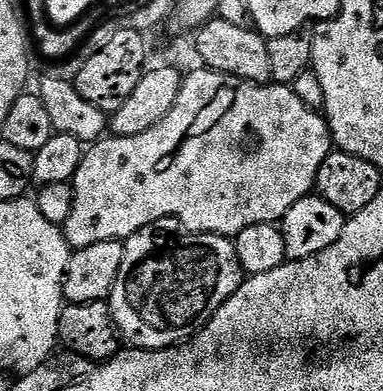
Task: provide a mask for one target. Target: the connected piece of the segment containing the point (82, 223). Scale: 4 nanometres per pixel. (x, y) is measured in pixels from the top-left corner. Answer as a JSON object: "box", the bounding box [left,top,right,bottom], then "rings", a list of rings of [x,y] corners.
{"box":[64,68,335,250],"rings":[[[200,68],[201,70],[193,70],[190,74],[184,75],[181,83],[181,91],[179,92],[179,100],[175,100],[175,108],[171,108],[171,112],[167,112],[167,116],[163,116],[163,120],[159,120],[159,124],[155,124],[155,128],[151,128],[147,132],[143,132],[139,136],[127,136],[126,138],[118,138],[116,136],[106,136],[99,142],[94,142],[86,149],[85,155],[81,158],[79,168],[75,172],[72,180],[73,187],[73,203],[71,204],[71,216],[67,216],[64,224],[65,238],[69,241],[70,247],[73,250],[82,250],[83,248],[91,248],[91,244],[99,244],[100,242],[116,242],[130,238],[135,232],[139,232],[145,226],[152,226],[160,223],[162,220],[169,220],[165,218],[178,218],[182,222],[186,231],[195,234],[224,234],[226,236],[235,236],[239,232],[243,232],[243,228],[251,228],[251,224],[267,224],[272,222],[274,224],[280,223],[284,218],[285,213],[293,207],[296,202],[310,197],[311,191],[316,187],[317,177],[319,176],[319,168],[323,168],[323,160],[327,160],[327,156],[332,154],[335,147],[333,144],[333,134],[329,130],[329,124],[325,120],[324,113],[307,108],[307,104],[303,104],[303,100],[299,100],[299,96],[295,96],[292,85],[289,84],[270,84],[268,86],[254,86],[251,82],[244,82],[235,76],[227,76],[220,74],[208,68]]]}

